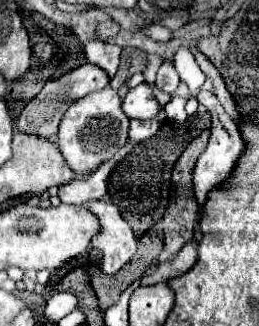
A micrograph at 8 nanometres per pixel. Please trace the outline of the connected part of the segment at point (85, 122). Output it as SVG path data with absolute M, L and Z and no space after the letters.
M105 87L73 103L59 123L59 151L65 163L81 177L89 177L97 167L109 161L127 143L129 119L121 111L121 97L115 89Z

